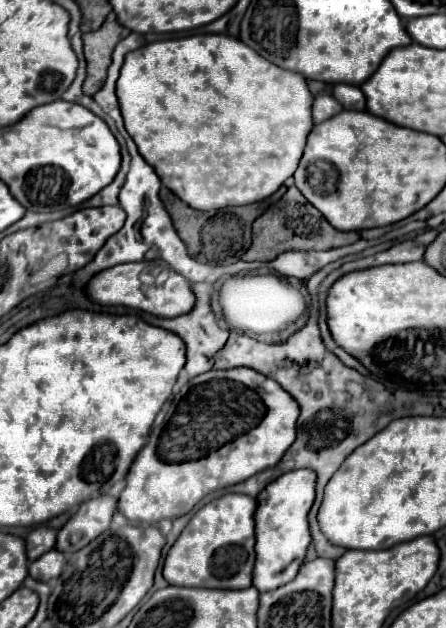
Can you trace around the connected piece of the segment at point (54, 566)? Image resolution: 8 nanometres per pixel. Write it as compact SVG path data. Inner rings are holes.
M49 550L41 558L37 558L35 562L29 564L29 574L35 580L47 582L51 578L57 578L61 574L63 566L65 566L65 554L61 554L59 550Z

